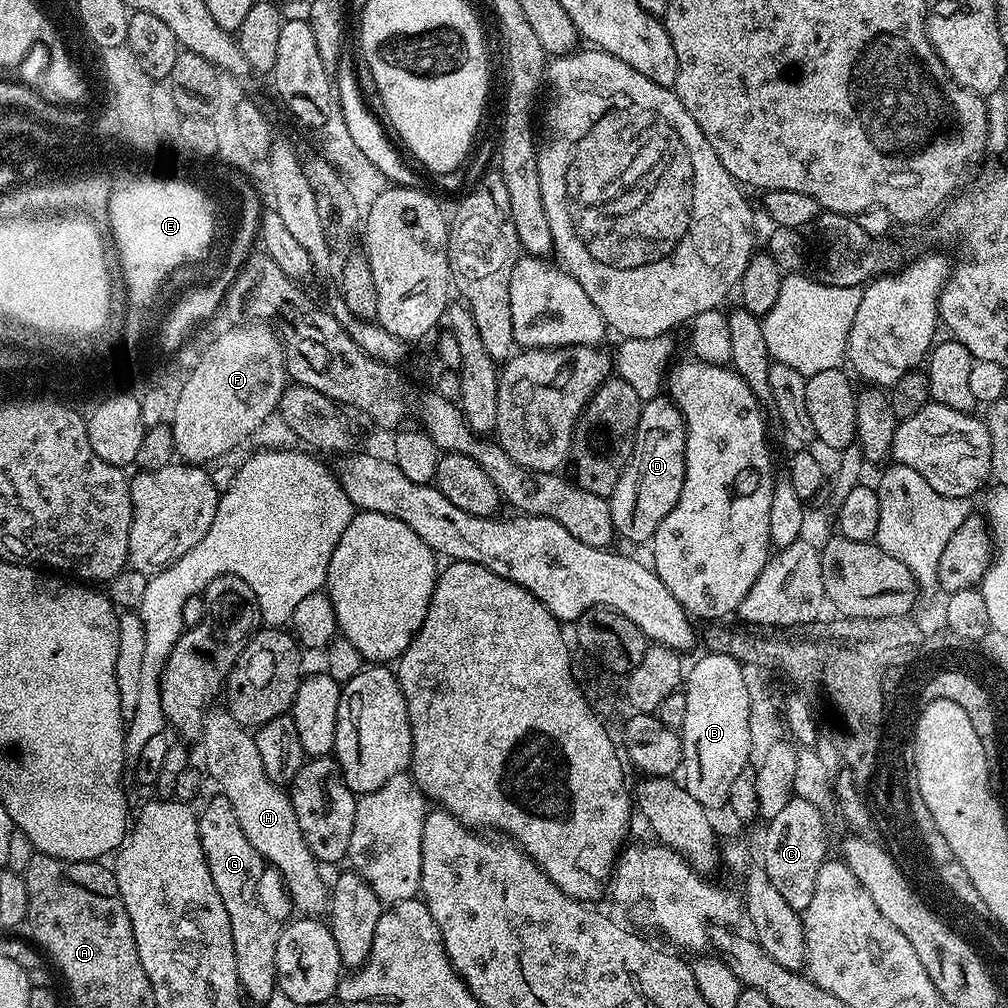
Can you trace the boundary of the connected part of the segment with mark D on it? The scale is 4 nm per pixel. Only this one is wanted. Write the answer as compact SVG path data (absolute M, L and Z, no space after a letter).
M661 394L652 400L643 401L638 418L636 445L632 459L620 476L618 486L612 491L612 527L628 540L640 544L651 541L662 518L674 510L682 494L682 482L686 474L686 438L684 419L676 405L667 395Z

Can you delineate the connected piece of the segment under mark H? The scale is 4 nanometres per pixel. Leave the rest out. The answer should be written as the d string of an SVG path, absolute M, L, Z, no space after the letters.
M216 706L204 715L203 744L203 767L211 783L213 780L220 787L217 788L219 795L225 796L230 806L234 806L238 826L242 826L242 834L250 838L250 846L254 846L271 867L273 864L280 871L288 887L288 896L300 911L297 913L308 918L323 917L330 908L329 881L324 881L320 873L322 865L308 849L302 826L298 826L298 818L294 814L291 795L266 774L255 735L243 728L223 707Z

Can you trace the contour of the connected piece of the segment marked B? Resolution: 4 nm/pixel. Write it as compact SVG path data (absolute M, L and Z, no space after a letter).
M727 651L712 652L709 656L704 656L696 665L689 667L686 672L686 687L683 689L686 694L686 722L678 730L680 741L682 742L682 750L684 751L684 763L682 765L682 783L684 789L692 795L698 803L706 809L715 810L715 808L724 808L730 798L730 786L738 779L738 774L742 774L744 768L749 767L749 758L751 754L750 744L750 706L751 694L748 690L748 680L746 679L745 665L729 656Z

